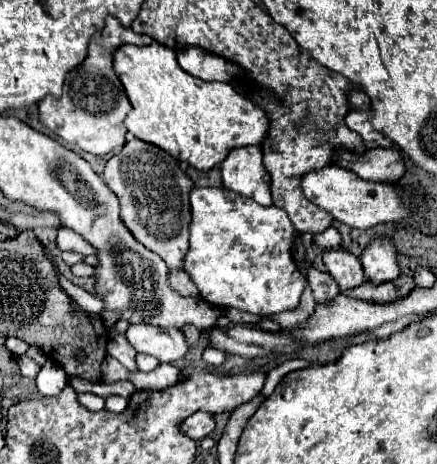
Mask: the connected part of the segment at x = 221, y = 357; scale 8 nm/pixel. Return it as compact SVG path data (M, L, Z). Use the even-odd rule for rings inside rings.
M206 348L202 354L202 360L210 366L220 366L226 360L226 354L220 350L214 350L214 348Z

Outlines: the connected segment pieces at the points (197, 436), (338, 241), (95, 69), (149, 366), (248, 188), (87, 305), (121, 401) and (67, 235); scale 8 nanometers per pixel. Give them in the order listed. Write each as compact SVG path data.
M196 412L180 424L180 432L190 440L202 440L214 430L214 418L206 412Z
M330 226L326 232L322 232L322 234L318 234L318 236L314 238L314 244L324 246L326 250L330 250L330 248L340 248L340 246L342 246L342 236L340 236L340 232L338 232L334 226Z
M108 18L104 30L90 38L88 56L84 58L84 62L68 72L64 82L64 94L60 98L46 96L44 100L40 100L40 122L56 132L62 140L82 148L84 152L104 156L108 152L122 150L126 142L124 118L132 110L132 106L112 66L114 52L124 44L150 46L152 38L146 34L134 34L132 30L122 28L116 18Z
M136 354L136 368L140 372L152 372L160 366L160 360L150 356L150 354Z
M244 146L232 150L222 162L222 182L228 190L254 198L260 206L272 206L270 176L262 164L260 146Z
M58 274L58 278L60 278L60 284L62 284L64 292L68 292L68 294L72 296L72 300L74 300L80 308L84 308L84 310L90 312L90 314L102 314L102 312L104 312L104 302L102 302L100 296L90 294L90 292L86 292L86 290L70 284L70 282L68 282L64 276L60 276L60 274Z
M110 396L110 400L106 400L106 410L114 412L114 414L122 414L126 408L128 408L128 400L126 398Z
M60 228L56 242L58 242L58 248L60 250L74 250L74 252L80 252L80 254L86 254L86 256L88 254L90 256L96 256L98 254L94 246L90 246L78 232L74 232L70 228Z

